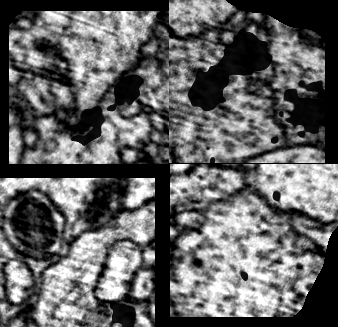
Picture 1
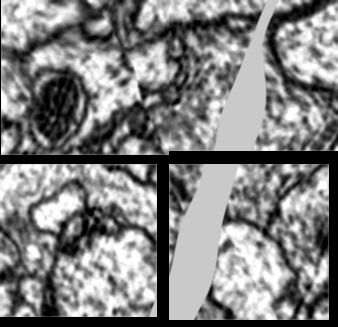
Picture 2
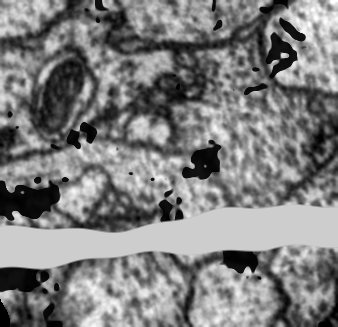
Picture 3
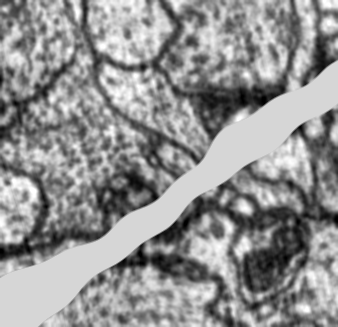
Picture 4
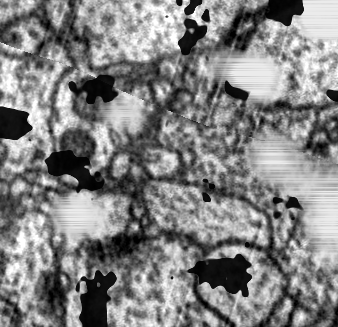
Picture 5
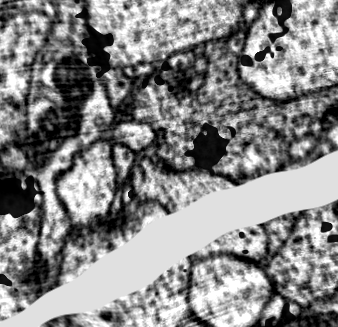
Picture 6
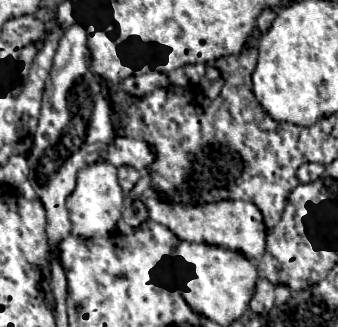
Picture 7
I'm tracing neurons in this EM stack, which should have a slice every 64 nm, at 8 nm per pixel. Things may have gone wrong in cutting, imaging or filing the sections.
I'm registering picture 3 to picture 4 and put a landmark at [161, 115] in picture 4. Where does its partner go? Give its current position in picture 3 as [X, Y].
[166, 174]

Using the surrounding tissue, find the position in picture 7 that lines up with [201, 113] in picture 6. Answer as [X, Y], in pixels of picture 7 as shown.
[216, 131]

